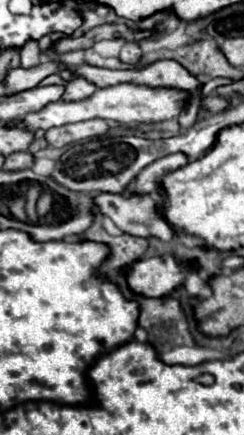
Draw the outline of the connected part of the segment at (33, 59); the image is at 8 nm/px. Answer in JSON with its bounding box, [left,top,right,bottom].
[21,42,41,68]

